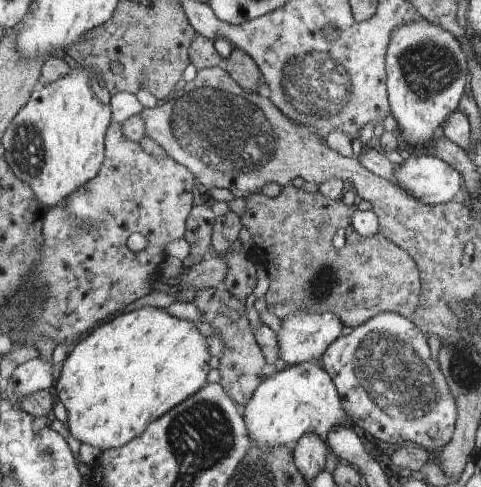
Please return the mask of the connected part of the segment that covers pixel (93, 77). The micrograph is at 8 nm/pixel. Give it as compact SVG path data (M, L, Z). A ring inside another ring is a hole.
M79 65L79 67L71 68L69 74L63 75L51 84L44 85L42 89L33 91L32 97L29 102L19 111L19 114L13 119L11 125L6 130L2 143L6 145L5 158L7 162L12 166L13 172L22 178L25 182L28 182L33 190L36 192L37 198L41 199L43 205L46 206L46 210L60 205L71 193L79 190L81 187L86 186L100 173L103 161L106 157L106 134L108 133L109 125L112 122L112 92L108 89L106 80L93 69Z

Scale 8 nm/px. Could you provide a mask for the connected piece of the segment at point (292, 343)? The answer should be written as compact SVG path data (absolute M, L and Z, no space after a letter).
M299 311L291 313L281 320L278 335L280 344L280 358L288 366L298 365L309 361L322 361L325 351L333 342L343 334L342 320L333 313L320 313L317 311Z

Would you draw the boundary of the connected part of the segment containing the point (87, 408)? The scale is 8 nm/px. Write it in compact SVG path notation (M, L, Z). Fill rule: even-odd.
M143 307L130 313L120 314L110 321L104 322L93 332L90 332L87 338L84 338L80 342L75 342L70 348L68 357L65 359L61 376L55 384L56 394L66 406L68 412L66 424L70 434L80 442L98 448L102 452L107 449L120 449L122 446L128 445L133 439L143 436L143 433L152 422L164 417L165 414L171 412L173 408L179 406L184 400L197 394L197 392L203 389L208 383L207 376L209 376L209 370L211 370L209 358L212 356L209 354L209 346L207 346L207 340L205 340L205 338L206 337L197 330L197 326L193 324L193 321L190 322L189 320L169 316L167 310L163 310L160 307Z

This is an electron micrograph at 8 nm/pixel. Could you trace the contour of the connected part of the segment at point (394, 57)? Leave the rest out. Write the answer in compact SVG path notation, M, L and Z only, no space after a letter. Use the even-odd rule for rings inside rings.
M421 16L395 25L388 34L384 56L386 97L390 113L396 120L396 133L415 148L425 148L431 142L435 128L457 108L465 88L465 52L461 52L457 38L443 27Z

